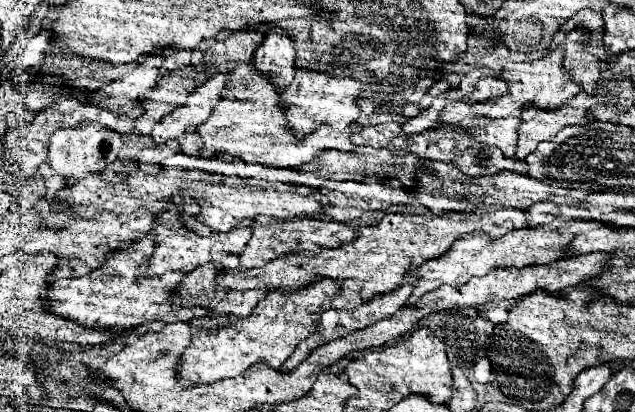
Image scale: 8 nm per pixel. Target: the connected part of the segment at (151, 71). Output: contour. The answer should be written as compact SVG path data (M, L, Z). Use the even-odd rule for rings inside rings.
M157 54L145 56L143 64L135 66L127 76L123 76L121 80L113 82L113 84L107 84L107 86L103 88L103 94L89 94L89 102L93 102L95 106L101 106L101 108L105 108L105 110L113 110L113 112L119 112L119 114L126 114L135 121L134 135L140 137L150 136L155 124L161 121L163 116L172 110L171 107L166 107L166 109L161 109L161 111L159 109L159 111L157 111L158 102L149 102L150 100L148 99L141 99L141 96L147 96L147 92L157 86L157 82L159 82L159 66L163 64L163 60L165 60L165 58L163 58L163 56L157 56Z

